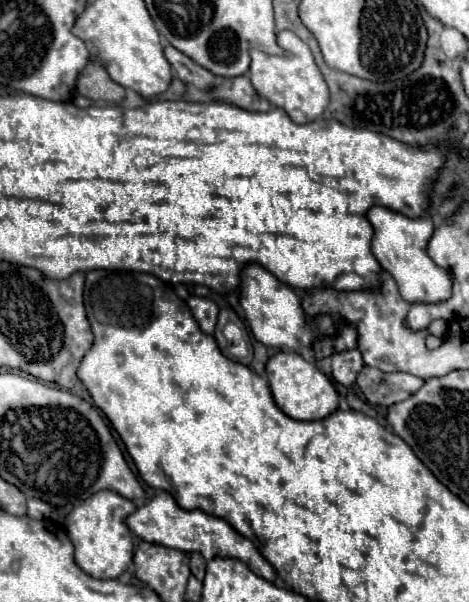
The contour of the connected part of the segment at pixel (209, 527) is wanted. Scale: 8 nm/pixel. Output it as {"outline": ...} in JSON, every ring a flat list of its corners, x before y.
{"outline":[[159,492,151,502,137,508,127,518,127,526,139,538,143,538,143,540,147,540,151,544,159,544,159,546,167,546,167,548,175,548,175,550,183,550,183,552,199,552,199,554,205,556,205,560,211,560,213,556,237,558,237,560,245,562,263,580,273,582,277,578,275,570,259,554,255,544,251,540,247,540,245,536,241,536,229,522,225,522,223,518,205,514,203,510,183,510,183,508,177,506,175,498,171,494,167,494,167,492]]}

